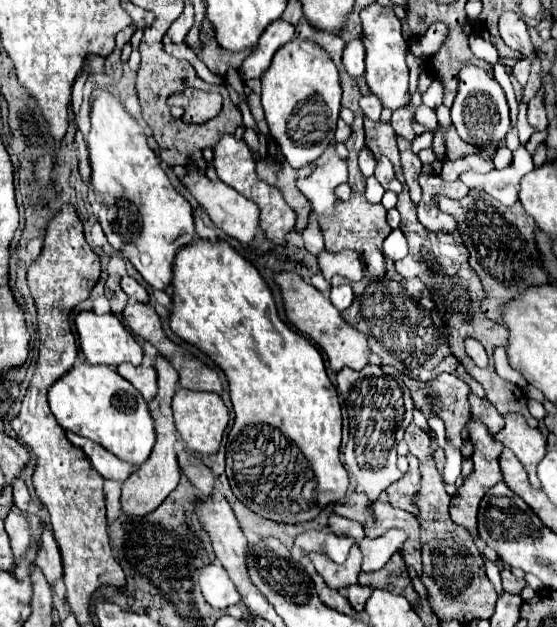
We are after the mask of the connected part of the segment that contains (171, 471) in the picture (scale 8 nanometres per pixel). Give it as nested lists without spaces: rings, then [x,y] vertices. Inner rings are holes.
[[[157,354],[155,358],[155,370],[159,376],[159,392],[157,396],[149,402],[149,410],[151,416],[155,418],[155,432],[159,434],[157,442],[155,442],[155,450],[151,452],[151,458],[147,458],[147,462],[143,462],[133,474],[131,478],[127,478],[123,482],[123,492],[121,492],[121,510],[125,514],[131,516],[143,516],[149,510],[155,510],[179,484],[179,462],[177,462],[177,454],[175,454],[175,442],[177,442],[177,428],[175,428],[175,420],[173,420],[173,410],[171,410],[171,400],[173,394],[179,386],[179,374],[173,370],[171,362],[167,362],[165,356]]]

